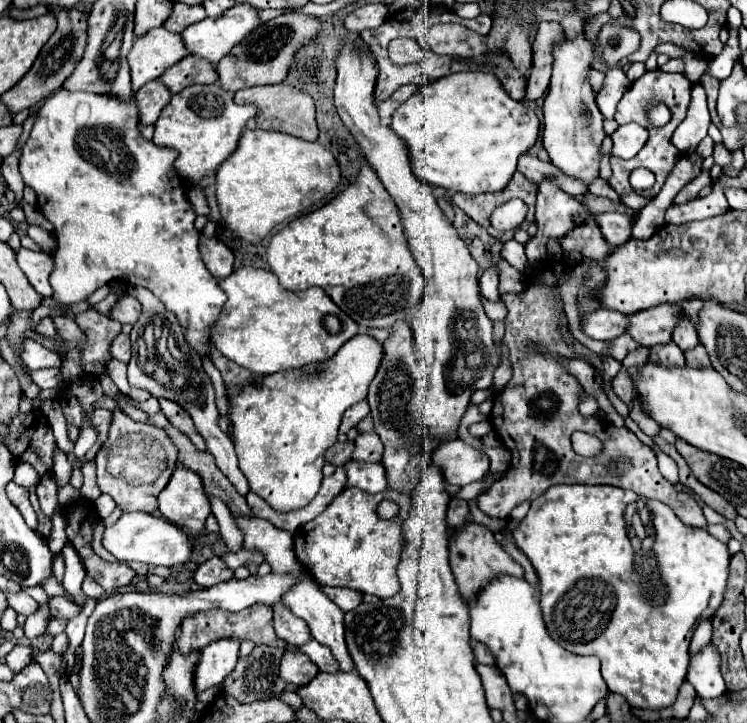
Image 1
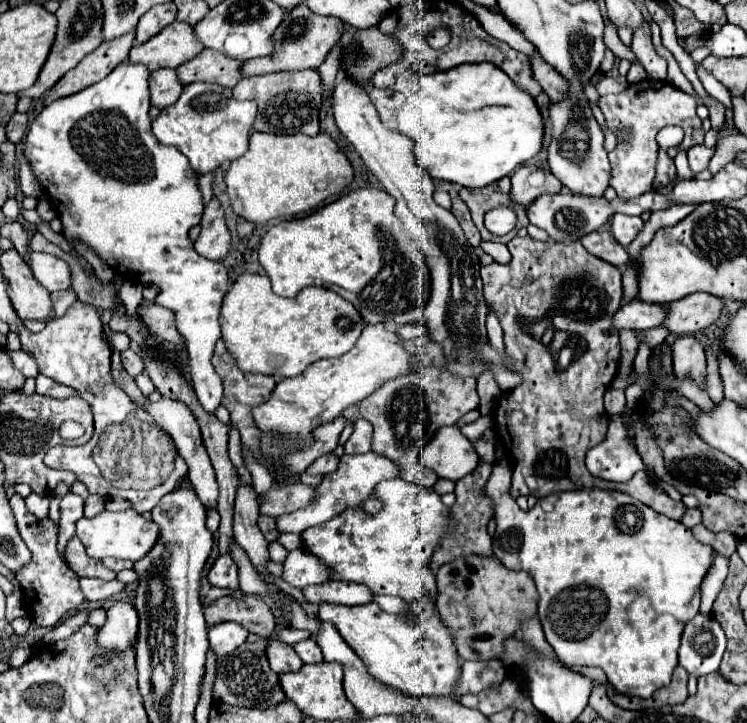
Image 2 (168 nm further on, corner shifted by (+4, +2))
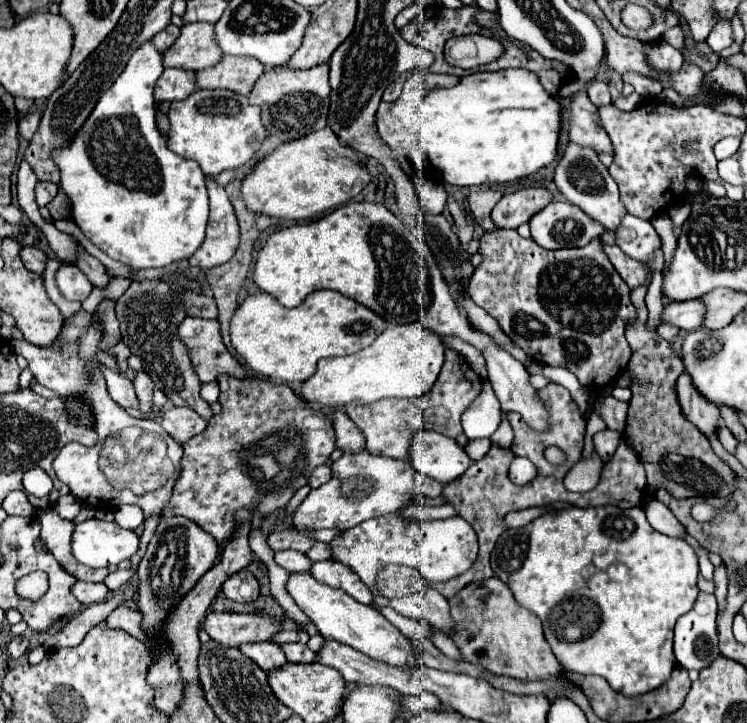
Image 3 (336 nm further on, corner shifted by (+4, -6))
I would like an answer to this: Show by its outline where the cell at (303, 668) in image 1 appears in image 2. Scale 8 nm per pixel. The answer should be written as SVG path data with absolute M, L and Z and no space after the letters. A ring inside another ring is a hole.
M271 637L267 647L265 647L269 665L275 673L289 673L301 669L303 661L297 657L297 653L291 649L291 645L279 641L277 637Z

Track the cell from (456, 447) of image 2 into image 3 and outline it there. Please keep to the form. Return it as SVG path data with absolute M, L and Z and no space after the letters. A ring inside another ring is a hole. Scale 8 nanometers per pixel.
M427 429L415 435L411 445L411 461L419 473L443 485L461 477L473 463L455 439Z

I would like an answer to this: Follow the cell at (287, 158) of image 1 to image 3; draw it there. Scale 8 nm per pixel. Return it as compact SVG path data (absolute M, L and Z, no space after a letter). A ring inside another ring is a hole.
M326 126L323 131L315 131L297 141L283 143L273 153L267 153L253 167L253 171L245 175L245 179L241 183L241 197L245 201L245 207L249 211L253 211L255 215L261 213L267 217L277 217L277 219L309 219L309 217L323 215L323 213L343 205L345 201L353 199L355 195L359 195L363 191L363 187L369 181L371 181L371 175L359 165L355 151L341 145L339 139L335 137L335 133L329 126Z

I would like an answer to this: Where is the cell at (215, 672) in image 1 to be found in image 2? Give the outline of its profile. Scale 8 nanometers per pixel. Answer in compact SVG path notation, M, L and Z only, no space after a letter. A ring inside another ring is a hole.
M223 621L219 625L209 627L209 645L217 655L225 655L243 645L247 641L247 635L249 631L243 629L243 625L233 621Z

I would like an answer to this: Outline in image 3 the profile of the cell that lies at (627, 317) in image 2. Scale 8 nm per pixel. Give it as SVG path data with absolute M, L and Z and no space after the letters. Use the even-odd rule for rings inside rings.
M665 301L663 311L661 311L661 323L675 325L685 331L695 331L701 327L701 317L705 315L705 307L701 301Z

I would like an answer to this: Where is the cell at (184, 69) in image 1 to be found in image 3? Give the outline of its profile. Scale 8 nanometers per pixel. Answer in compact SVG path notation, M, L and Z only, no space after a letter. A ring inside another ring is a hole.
M225 55L217 65L197 71L195 83L199 89L229 89L247 95L263 73L263 65L253 57Z

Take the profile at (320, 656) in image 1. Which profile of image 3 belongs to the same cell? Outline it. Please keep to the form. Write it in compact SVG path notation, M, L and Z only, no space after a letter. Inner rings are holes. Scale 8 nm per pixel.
M287 643L283 645L283 651L289 663L313 663L315 661L315 653L307 645L301 645L301 643Z

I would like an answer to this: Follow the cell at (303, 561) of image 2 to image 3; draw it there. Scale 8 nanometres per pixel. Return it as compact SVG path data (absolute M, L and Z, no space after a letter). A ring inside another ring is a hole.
M331 559L315 561L315 563L311 563L309 573L317 581L321 581L323 585L341 589L341 591L345 591L347 595L351 595L359 603L365 603L365 605L373 603L371 591L359 581L359 577L351 569L347 569L345 565L341 565L337 561L331 561Z

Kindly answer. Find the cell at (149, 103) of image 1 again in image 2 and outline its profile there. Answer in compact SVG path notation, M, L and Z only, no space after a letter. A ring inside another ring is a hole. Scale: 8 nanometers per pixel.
M169 67L153 71L149 77L149 87L151 87L151 105L161 109L173 105L183 93L183 85L177 77L177 71Z

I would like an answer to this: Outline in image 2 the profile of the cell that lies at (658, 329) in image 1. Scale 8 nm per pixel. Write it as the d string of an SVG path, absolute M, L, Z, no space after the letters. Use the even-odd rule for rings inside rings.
M691 293L679 301L669 303L669 313L663 325L677 335L705 331L715 325L723 307L725 299L721 297L711 293Z

